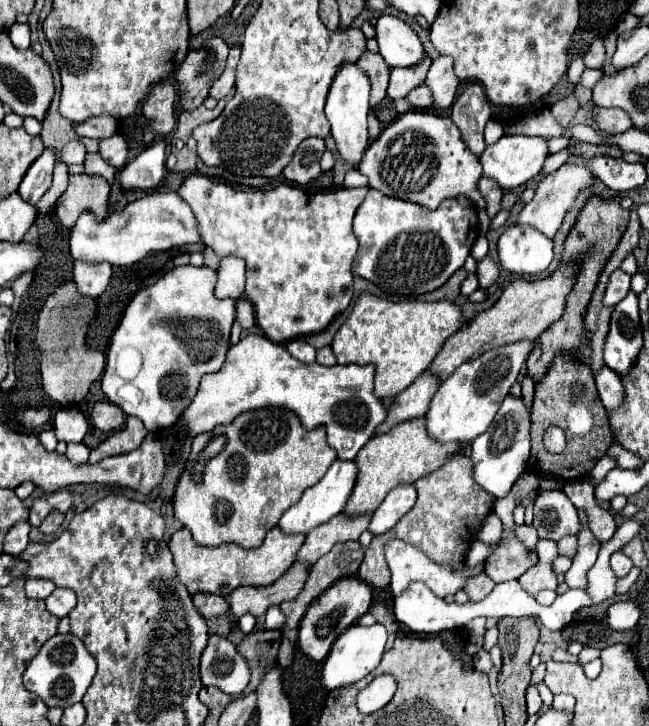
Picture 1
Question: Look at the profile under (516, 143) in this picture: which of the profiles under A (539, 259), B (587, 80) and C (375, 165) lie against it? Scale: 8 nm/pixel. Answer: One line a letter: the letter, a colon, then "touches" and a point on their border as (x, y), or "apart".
A: apart
B: apart
C: touches (481, 165)

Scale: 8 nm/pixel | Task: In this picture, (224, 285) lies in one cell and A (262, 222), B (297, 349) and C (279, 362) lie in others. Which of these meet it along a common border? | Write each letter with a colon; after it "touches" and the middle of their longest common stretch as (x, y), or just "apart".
A: touches (245, 267)
B: apart
C: apart

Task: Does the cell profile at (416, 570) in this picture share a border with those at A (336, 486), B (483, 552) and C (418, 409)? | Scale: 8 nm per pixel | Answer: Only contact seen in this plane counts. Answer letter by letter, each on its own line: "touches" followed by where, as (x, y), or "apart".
A: apart
B: touches (473, 565)
C: apart

